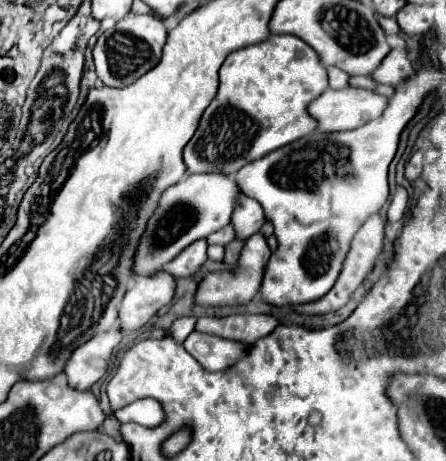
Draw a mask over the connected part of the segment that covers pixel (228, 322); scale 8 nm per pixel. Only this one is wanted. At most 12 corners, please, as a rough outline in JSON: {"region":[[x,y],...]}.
{"region":[[270,314],[198,318],[194,330],[242,344],[274,332]]}

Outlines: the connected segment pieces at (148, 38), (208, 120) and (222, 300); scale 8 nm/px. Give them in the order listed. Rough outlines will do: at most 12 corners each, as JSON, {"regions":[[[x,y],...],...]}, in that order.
{"regions":[[[130,16],[94,46],[110,88],[134,84],[162,56],[158,16]],[[298,36],[234,50],[184,148],[236,174],[310,134],[328,88]],[[262,234],[244,242],[236,270],[210,272],[194,302],[246,306],[260,290],[270,248]]]}

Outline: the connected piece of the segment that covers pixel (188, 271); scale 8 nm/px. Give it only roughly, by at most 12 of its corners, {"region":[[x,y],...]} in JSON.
{"region":[[196,240],[164,266],[172,276],[192,276],[206,262],[206,240]]}

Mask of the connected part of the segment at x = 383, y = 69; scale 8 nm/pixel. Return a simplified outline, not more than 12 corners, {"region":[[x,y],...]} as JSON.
{"region":[[394,48],[372,72],[380,84],[398,86],[414,70],[410,52]]}

